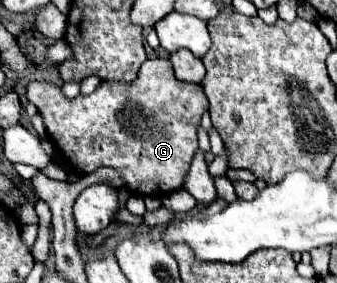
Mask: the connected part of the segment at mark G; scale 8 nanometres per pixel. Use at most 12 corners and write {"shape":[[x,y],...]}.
{"shape":[[164,58],[66,98],[30,82],[70,172],[140,196],[182,188],[202,86]]}

